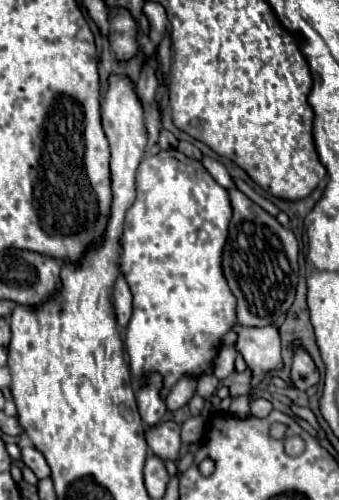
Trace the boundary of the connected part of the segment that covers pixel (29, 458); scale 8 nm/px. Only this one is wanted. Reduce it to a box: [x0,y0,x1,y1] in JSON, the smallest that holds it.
[21,440,51,478]

